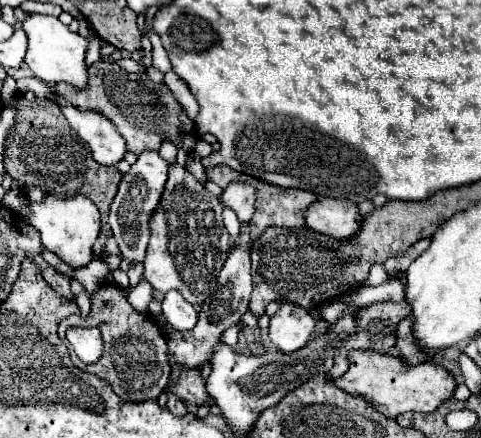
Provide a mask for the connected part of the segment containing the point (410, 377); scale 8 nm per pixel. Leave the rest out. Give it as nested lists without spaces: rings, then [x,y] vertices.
[[[352,352],[350,354],[350,370],[334,380],[338,388],[352,396],[366,398],[380,414],[386,418],[396,418],[404,412],[434,412],[442,402],[450,400],[456,390],[456,380],[442,366],[424,362],[418,366],[408,366],[396,356],[376,354],[376,352]]]

